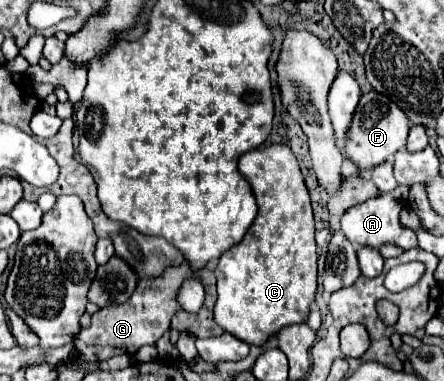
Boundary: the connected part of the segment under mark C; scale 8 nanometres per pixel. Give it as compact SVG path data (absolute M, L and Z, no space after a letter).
M266 145L256 151L248 151L238 159L240 173L248 179L254 197L258 201L258 215L240 243L236 243L228 253L218 259L216 279L218 279L218 299L214 307L216 323L248 345L266 345L282 327L306 323L310 315L310 305L316 299L316 269L318 253L314 241L314 215L310 207L308 189L300 173L298 161L288 145Z

